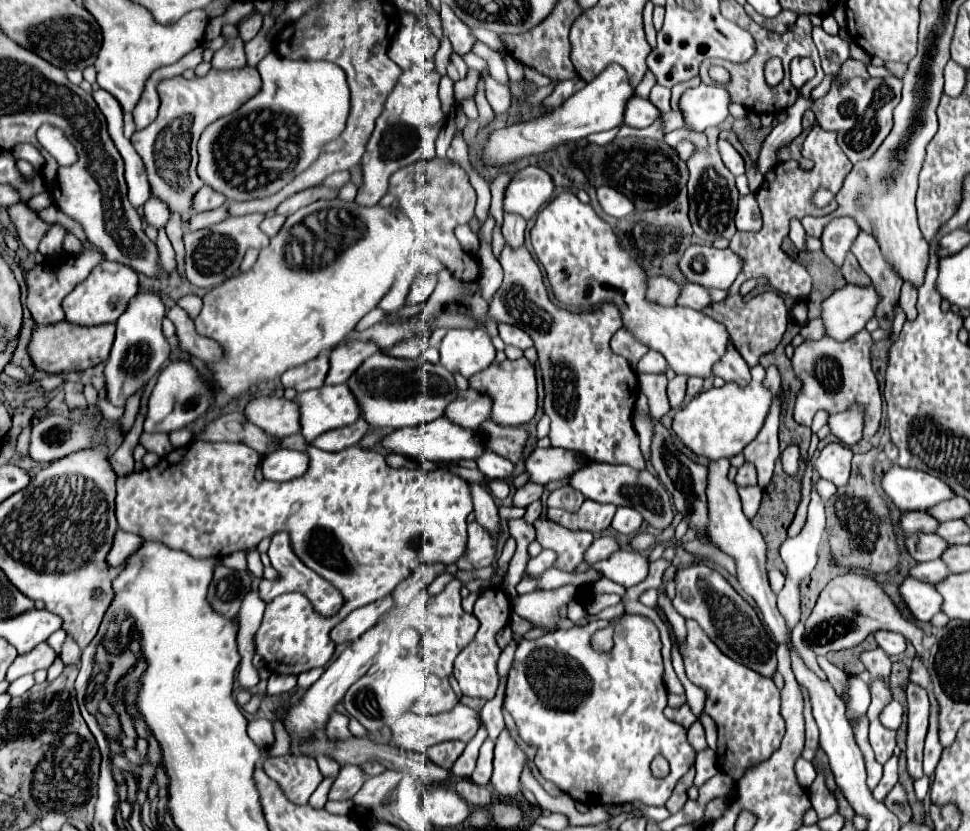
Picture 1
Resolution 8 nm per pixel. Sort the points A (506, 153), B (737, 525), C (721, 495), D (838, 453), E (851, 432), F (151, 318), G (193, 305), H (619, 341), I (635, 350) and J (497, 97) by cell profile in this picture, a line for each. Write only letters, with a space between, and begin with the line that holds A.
A
B C
D
E
F
G
H I
J

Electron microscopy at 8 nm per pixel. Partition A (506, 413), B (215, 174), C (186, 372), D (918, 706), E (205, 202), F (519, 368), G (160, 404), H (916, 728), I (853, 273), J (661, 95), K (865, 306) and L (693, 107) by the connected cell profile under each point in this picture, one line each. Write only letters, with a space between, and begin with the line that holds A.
A F
B
C G
D H
E
I
J
K
L

